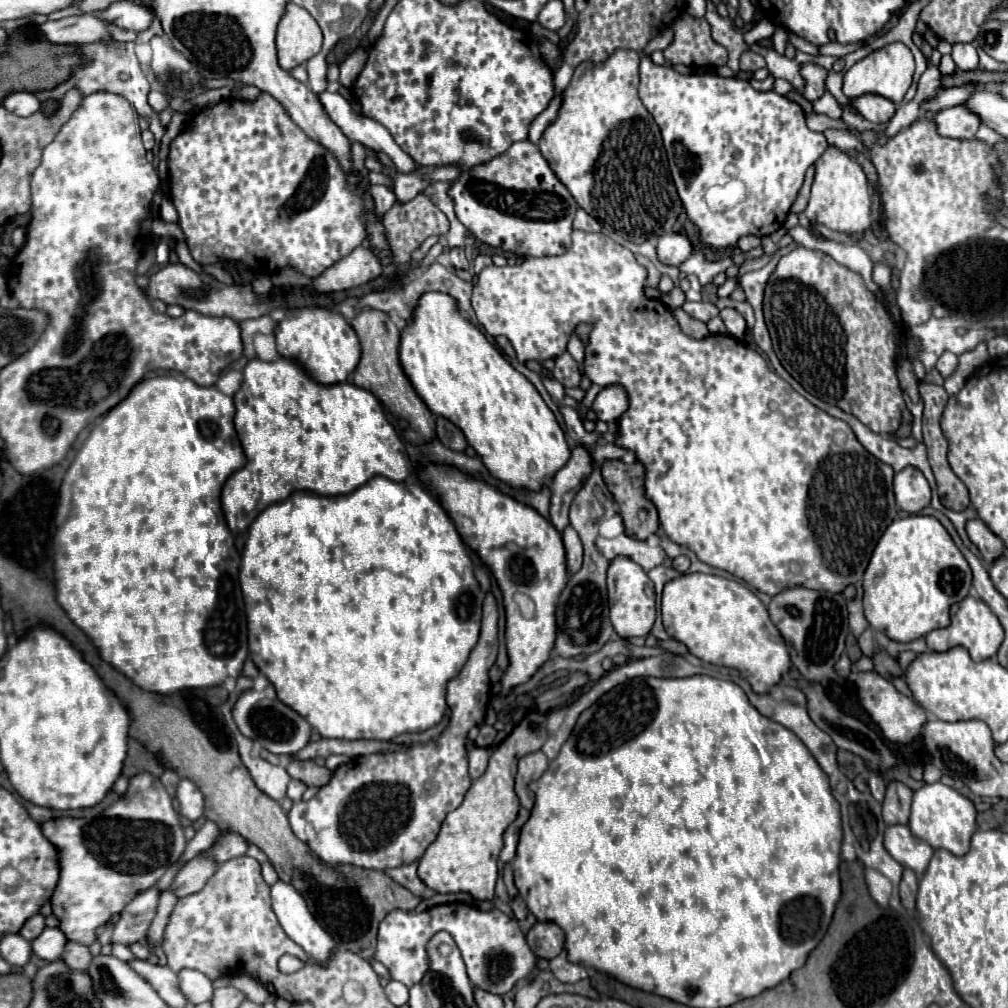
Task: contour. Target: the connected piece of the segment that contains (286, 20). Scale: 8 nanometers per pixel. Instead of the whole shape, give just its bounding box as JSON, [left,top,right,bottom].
[277,2,323,70]

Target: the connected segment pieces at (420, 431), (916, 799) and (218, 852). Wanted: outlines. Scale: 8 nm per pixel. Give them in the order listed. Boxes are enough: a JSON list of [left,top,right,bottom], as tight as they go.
[[351,308,435,442],[909,782,977,856],[207,832,247,862]]

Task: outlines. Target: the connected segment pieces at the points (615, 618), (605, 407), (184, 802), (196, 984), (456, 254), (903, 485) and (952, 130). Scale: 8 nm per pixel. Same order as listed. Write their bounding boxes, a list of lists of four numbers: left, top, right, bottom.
[[607,556,655,638],[593,384,629,422],[177,778,203,822],[177,968,213,1004],[449,248,469,270],[895,468,931,514],[935,106,981,140]]

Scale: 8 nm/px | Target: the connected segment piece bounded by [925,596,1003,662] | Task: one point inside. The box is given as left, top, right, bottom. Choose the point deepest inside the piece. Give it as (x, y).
(973, 625)

